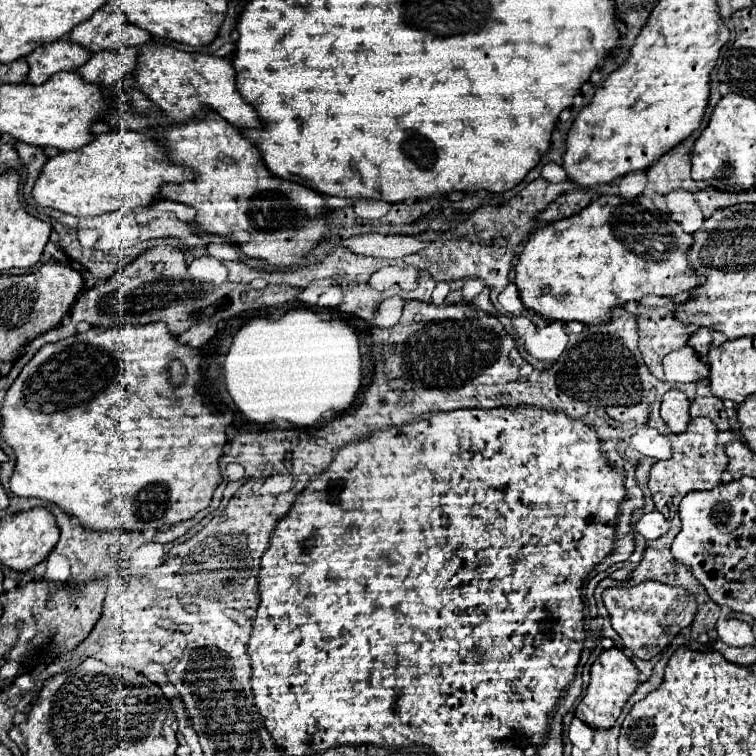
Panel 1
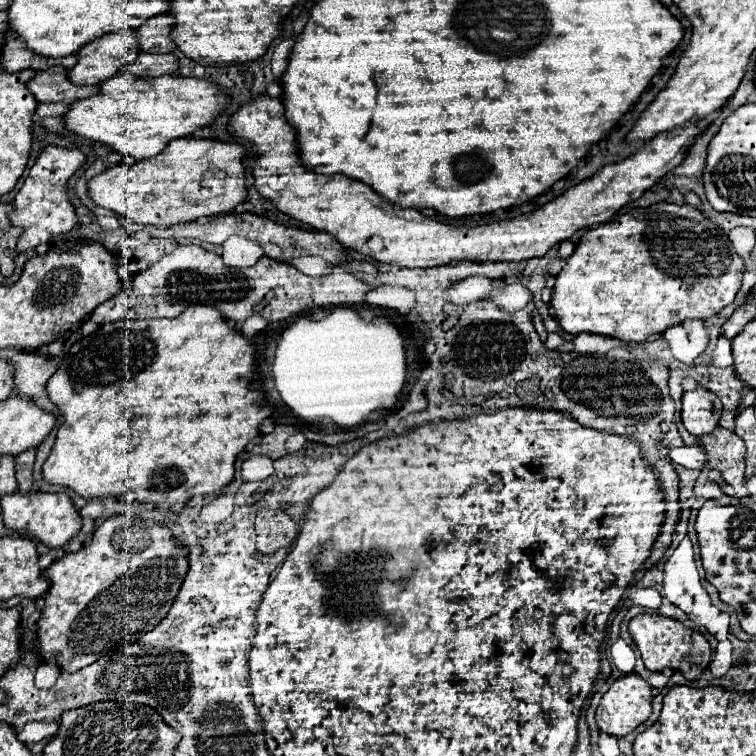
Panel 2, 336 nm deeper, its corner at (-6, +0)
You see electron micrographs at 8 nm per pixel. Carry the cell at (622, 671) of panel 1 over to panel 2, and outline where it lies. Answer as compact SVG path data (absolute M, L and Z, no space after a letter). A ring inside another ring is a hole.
M635 672L619 676L603 694L595 720L601 732L625 736L643 724L651 714L651 686Z

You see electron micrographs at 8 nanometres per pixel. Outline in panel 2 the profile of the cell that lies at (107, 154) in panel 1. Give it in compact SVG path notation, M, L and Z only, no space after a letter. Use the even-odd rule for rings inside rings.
M177 138L177 140L171 140L171 144L165 146L163 152L159 152L157 156L153 158L147 158L147 160L139 160L135 164L129 164L129 166L113 166L113 168L107 168L103 170L101 174L93 176L89 182L87 182L87 192L89 192L89 198L97 204L97 206L103 206L107 210L113 210L117 214L123 214L127 218L131 218L135 224L153 224L153 226L159 226L159 228L167 228L167 226L173 226L173 224L179 224L179 222L193 222L197 218L205 218L205 216L217 216L217 214L227 214L231 212L237 204L241 204L247 196L247 188L245 188L245 166L243 166L243 158L245 158L245 150L243 146L235 144L235 142L217 142L217 140L197 140L197 138Z

